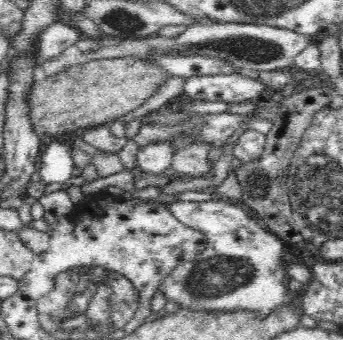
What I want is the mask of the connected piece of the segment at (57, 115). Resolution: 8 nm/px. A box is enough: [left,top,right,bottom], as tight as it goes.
[28,57,171,137]

